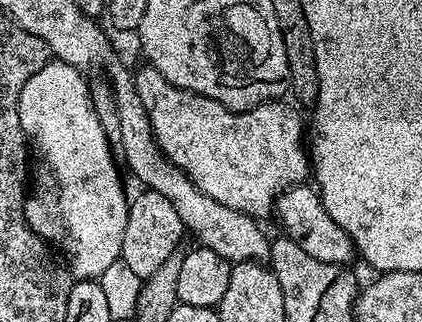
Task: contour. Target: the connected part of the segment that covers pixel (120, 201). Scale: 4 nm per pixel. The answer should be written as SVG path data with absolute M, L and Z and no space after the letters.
M49 59L38 72L30 75L30 79L26 79L26 87L22 87L22 95L18 99L18 115L22 123L22 131L31 152L34 154L34 176L30 181L30 192L24 199L26 223L38 236L55 246L57 250L60 248L64 252L65 258L63 257L63 260L66 262L66 268L72 274L73 278L81 281L90 281L99 279L112 263L120 260L122 235L126 235L126 219L128 218L128 202L130 197L129 194L124 194L124 185L120 182L121 166L118 164L118 161L118 166L116 166L116 161L112 158L113 146L106 139L106 131L102 131L102 123L98 123L98 115L94 111L94 103L92 102L92 91L89 82L87 80L84 82L84 77L85 74L70 63Z

